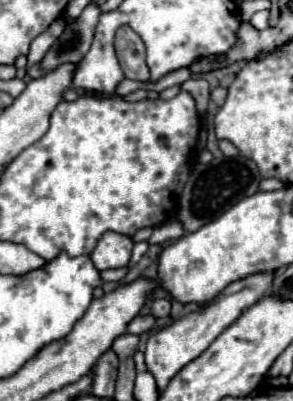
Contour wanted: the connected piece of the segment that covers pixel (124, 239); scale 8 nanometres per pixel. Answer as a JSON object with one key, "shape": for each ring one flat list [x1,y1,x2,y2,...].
{"shape":[[106,231,100,237,94,251,90,253,90,259,96,265,96,269,100,269,100,271,124,267,130,261,132,247,134,247,132,237,120,235,120,233,114,233,114,231]]}

